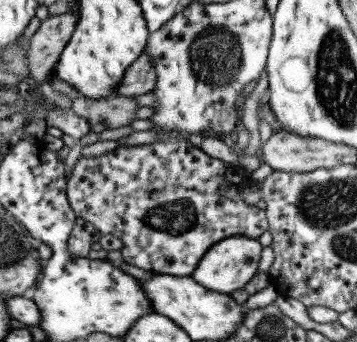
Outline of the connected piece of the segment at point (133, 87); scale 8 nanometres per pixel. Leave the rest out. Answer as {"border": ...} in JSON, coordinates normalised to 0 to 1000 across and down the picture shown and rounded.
{"border":[[[406,146],[403,158],[356,196],[319,278],[370,284],[412,275],[434,260],[434,243],[440,243],[440,216]]]}

